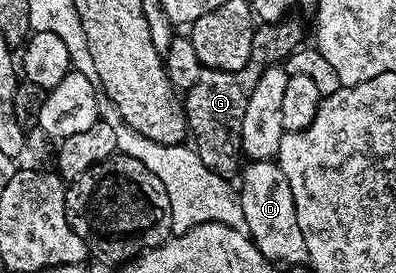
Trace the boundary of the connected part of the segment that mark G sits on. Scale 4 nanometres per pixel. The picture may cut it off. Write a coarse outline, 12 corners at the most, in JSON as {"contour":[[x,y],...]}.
{"contour":[[285,17],[253,30],[242,69],[201,70],[182,102],[194,150],[241,174],[242,117],[267,67],[303,44]]}

